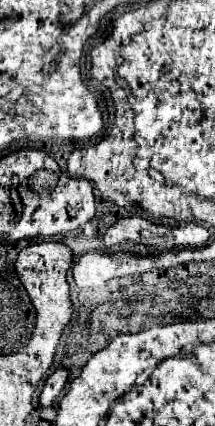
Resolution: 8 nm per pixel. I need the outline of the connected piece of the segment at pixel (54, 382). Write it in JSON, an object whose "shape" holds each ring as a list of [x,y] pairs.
{"shape":[[[58,368],[58,370],[46,380],[44,390],[42,390],[42,394],[40,394],[40,404],[42,404],[42,406],[52,406],[54,398],[62,392],[62,388],[64,388],[68,376],[70,376],[70,372],[68,372],[66,368]]]}

